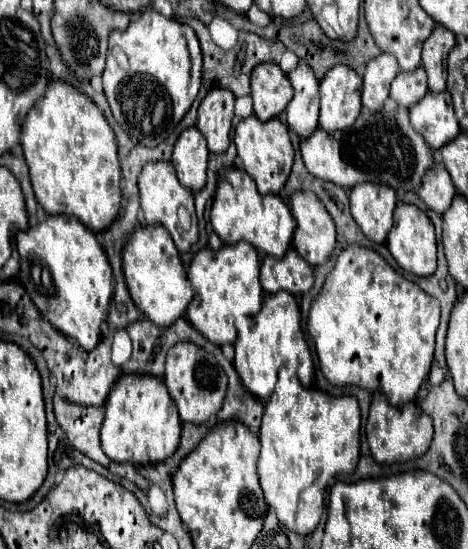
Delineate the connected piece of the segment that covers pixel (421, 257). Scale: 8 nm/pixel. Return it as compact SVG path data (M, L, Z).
M400 204L394 210L394 226L386 242L398 266L414 276L430 276L436 270L436 236L430 218L412 204Z

